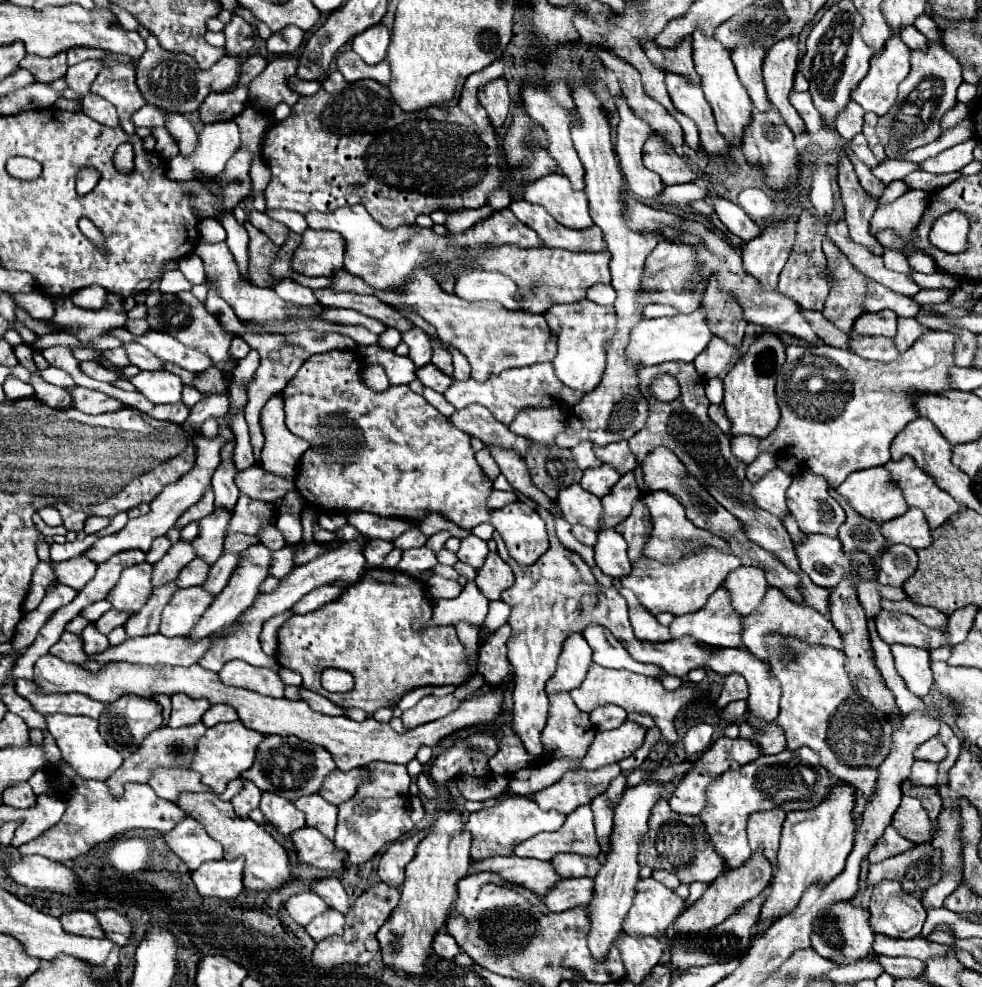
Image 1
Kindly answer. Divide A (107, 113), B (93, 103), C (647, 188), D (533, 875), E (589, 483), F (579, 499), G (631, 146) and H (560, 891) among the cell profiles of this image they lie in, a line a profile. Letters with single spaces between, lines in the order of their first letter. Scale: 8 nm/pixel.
A B
C G
D
E
F
H

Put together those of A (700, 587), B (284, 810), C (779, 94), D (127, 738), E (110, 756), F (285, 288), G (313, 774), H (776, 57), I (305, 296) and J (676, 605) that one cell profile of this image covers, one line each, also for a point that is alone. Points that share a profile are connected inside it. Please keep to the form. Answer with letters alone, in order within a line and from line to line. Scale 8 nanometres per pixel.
A J
B
C H
D
E
F I
G

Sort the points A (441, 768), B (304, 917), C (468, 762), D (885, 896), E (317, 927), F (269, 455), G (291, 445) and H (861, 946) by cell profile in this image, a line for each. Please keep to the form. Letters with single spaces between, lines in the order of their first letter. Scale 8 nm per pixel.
A C
B
D
E
F G
H

